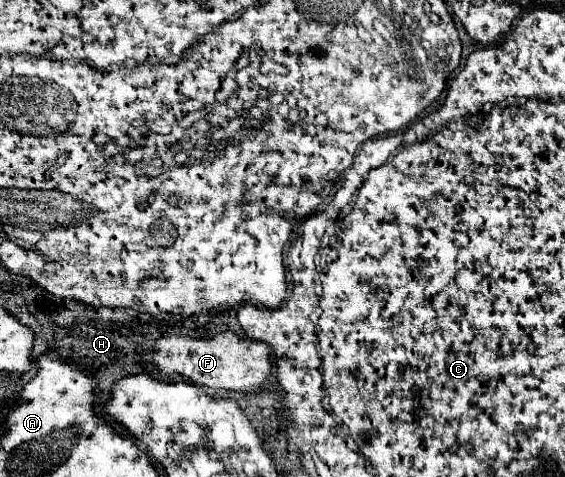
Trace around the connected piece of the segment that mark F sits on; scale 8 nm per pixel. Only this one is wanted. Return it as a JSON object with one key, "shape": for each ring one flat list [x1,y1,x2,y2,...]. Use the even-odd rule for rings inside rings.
{"shape":[[219,333,213,339,191,339,191,337,163,337,155,343,153,363,165,375,165,379,183,375,189,377,195,385,209,385,215,389,239,389,239,391,257,391,259,385,267,379,271,363,271,349,261,341,243,341,233,333]]}

